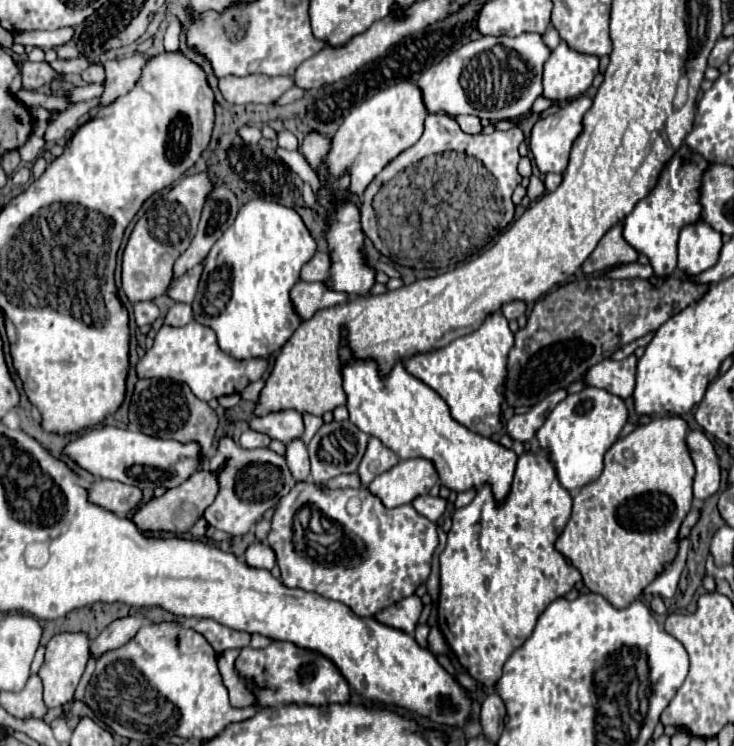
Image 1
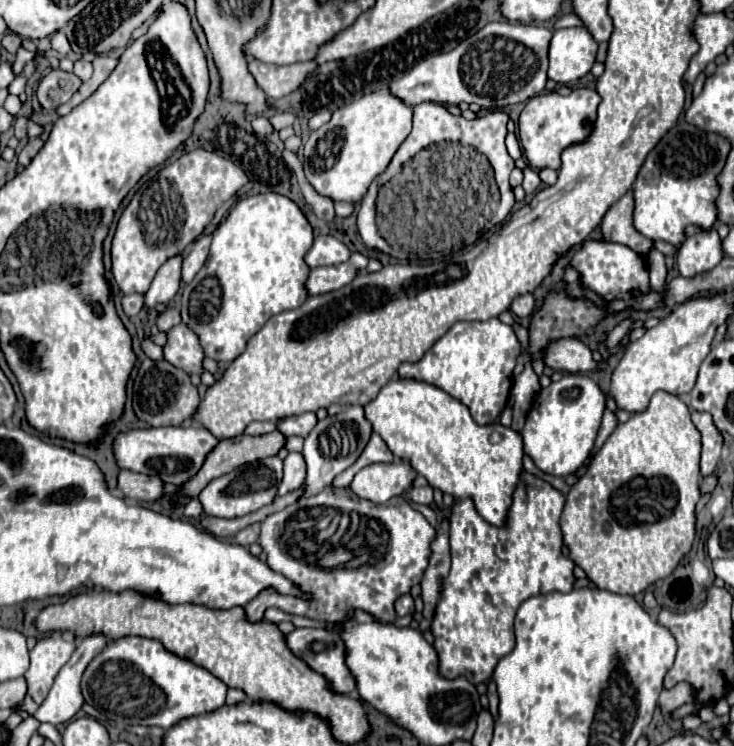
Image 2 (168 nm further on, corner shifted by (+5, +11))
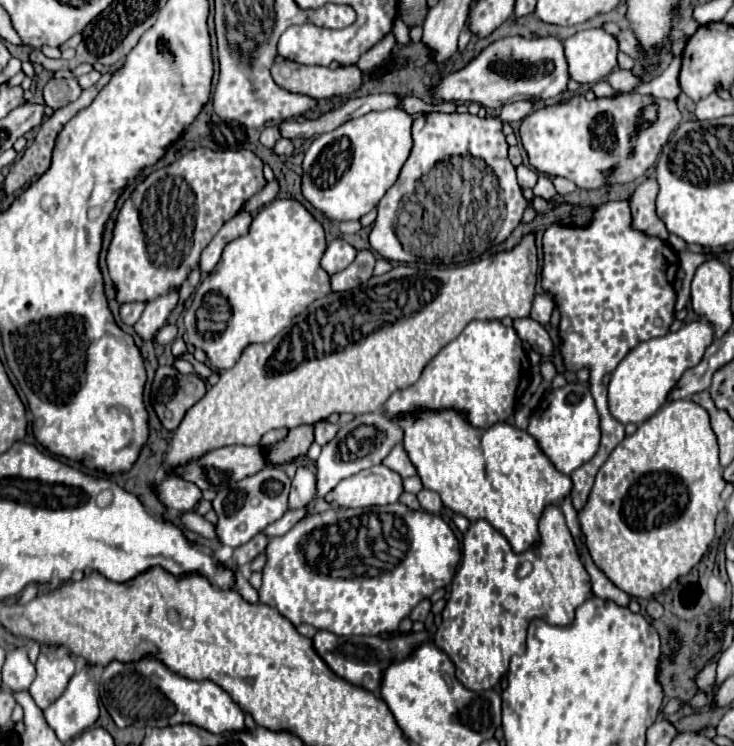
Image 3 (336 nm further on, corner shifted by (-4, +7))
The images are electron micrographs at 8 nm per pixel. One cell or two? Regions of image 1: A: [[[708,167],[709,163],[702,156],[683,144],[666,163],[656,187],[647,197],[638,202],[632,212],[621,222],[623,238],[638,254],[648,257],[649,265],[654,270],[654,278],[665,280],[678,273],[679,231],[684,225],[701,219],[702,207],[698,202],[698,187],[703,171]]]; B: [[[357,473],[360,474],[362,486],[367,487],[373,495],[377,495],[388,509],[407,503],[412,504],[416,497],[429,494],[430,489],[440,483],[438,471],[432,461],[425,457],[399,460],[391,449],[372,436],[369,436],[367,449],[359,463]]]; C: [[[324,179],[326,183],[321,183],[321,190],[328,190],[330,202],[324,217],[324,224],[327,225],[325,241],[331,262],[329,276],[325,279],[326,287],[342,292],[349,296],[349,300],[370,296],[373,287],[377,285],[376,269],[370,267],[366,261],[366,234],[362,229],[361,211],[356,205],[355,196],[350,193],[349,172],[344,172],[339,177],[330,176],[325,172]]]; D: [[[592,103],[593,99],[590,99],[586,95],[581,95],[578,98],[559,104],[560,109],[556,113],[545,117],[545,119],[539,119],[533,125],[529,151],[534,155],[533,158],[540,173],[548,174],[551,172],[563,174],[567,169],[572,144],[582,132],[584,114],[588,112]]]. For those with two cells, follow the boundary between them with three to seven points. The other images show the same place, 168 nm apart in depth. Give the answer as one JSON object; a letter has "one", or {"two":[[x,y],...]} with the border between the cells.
{"A":"one","B":{"two":[[398,459],[391,467],[379,474],[367,487]]},"C":"one","D":"one"}

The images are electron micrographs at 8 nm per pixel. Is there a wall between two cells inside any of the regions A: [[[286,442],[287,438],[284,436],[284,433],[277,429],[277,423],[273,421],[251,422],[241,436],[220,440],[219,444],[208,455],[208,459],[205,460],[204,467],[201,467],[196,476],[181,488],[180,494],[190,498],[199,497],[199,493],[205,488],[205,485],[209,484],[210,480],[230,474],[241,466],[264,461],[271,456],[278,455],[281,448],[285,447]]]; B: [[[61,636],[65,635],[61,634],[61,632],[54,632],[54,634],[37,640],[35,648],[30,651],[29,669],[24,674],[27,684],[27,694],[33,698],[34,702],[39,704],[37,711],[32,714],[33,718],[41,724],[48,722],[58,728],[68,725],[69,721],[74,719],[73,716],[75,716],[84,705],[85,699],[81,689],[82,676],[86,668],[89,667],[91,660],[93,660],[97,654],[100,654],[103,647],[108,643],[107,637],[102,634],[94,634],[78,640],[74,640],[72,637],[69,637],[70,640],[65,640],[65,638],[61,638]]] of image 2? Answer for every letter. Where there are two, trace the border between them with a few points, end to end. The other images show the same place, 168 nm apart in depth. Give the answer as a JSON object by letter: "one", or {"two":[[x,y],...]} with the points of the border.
{"A":{"two":[[276,429],[260,435],[244,434]]},"B":{"two":[[77,640],[70,657],[56,673],[48,693],[39,705]]}}

